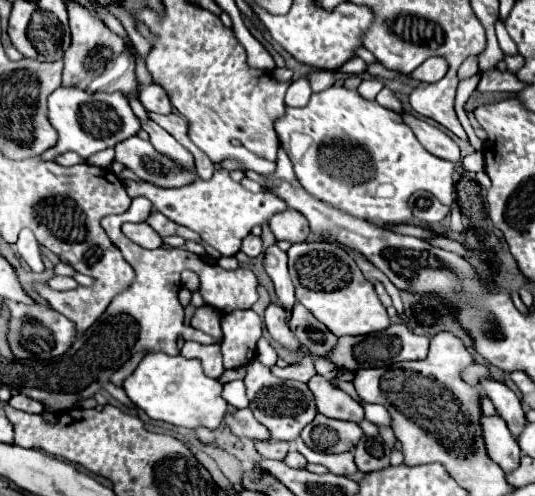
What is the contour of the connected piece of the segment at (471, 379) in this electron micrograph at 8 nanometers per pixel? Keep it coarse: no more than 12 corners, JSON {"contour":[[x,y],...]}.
{"contour":[[471,364],[461,372],[467,384],[479,388],[481,376],[491,376],[487,368]]}

